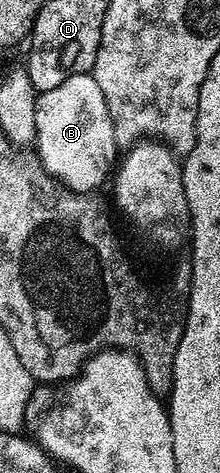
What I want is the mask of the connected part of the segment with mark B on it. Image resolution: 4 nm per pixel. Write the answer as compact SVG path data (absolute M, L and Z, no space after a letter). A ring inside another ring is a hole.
M93 73L73 75L52 90L39 93L35 147L45 170L76 193L95 193L109 179L118 158L115 128L104 94Z

